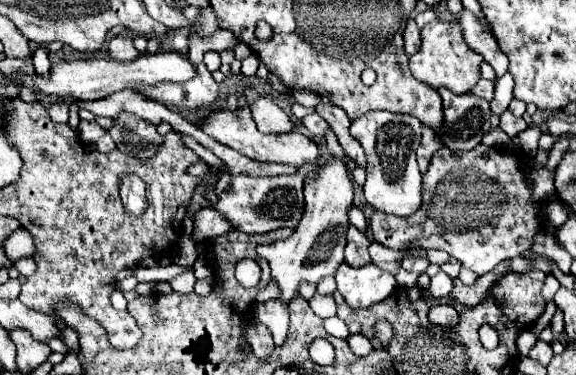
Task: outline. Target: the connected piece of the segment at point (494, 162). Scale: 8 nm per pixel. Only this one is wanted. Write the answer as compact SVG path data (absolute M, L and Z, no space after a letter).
M478 145L470 151L450 151L442 149L430 161L430 167L424 175L424 201L418 213L398 219L394 215L382 215L378 211L370 217L372 237L390 249L442 249L448 255L456 257L464 267L484 275L492 271L502 259L514 259L532 247L532 239L540 229L540 207L536 207L530 199L530 191L524 183L524 175L532 167L530 159L522 155L518 149L494 149Z

